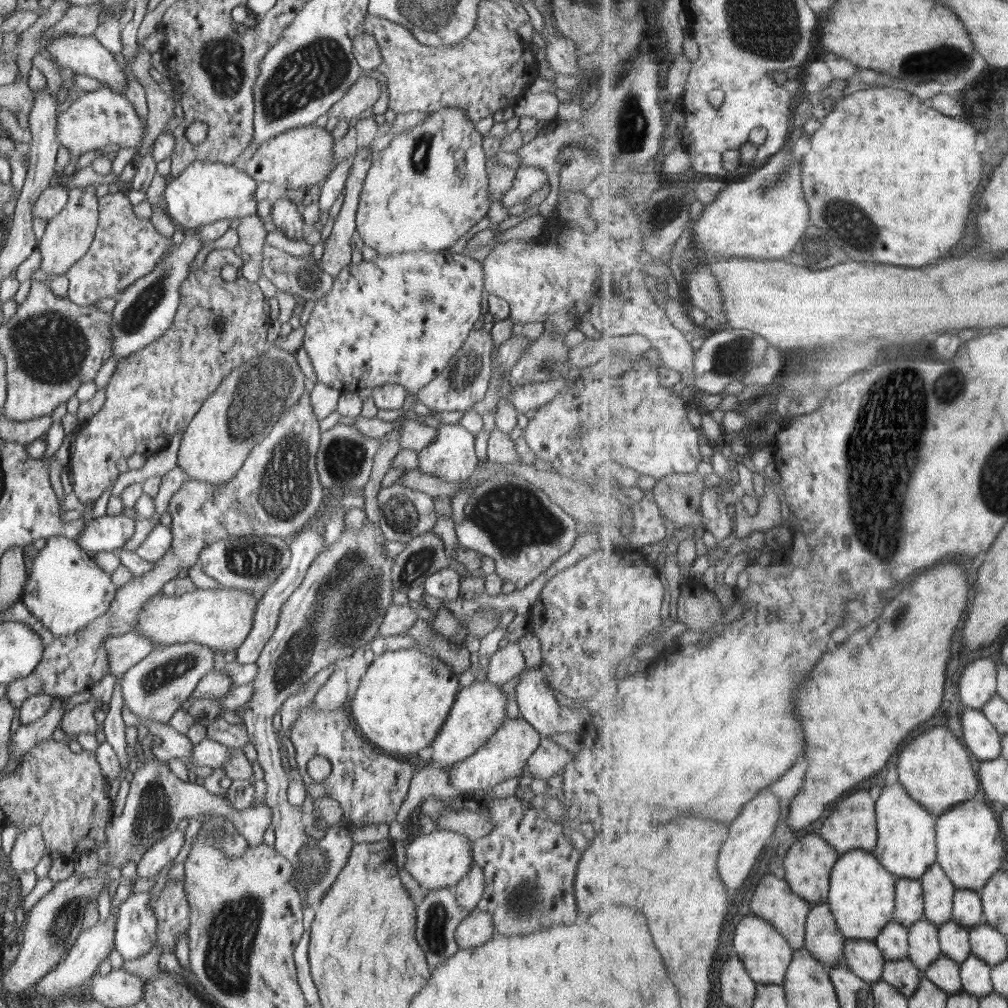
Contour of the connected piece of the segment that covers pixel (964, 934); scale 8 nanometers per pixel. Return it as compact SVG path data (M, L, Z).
M956 920L941 925L941 943L946 955L962 963L975 954L971 941L971 928Z

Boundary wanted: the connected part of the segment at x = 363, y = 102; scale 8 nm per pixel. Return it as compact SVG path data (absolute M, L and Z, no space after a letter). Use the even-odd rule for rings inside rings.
M365 74L343 94L343 97L333 104L328 116L334 118L358 118L364 110L370 110L382 94L381 84L369 74Z

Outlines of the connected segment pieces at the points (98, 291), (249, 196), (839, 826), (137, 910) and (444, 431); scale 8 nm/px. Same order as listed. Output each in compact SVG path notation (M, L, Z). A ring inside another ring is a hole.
M125 191L110 194L99 198L99 219L88 253L76 264L72 264L72 268L68 268L65 274L70 281L70 287L67 291L68 299L78 306L92 306L98 301L105 298L117 298L117 296L129 288L136 280L148 275L154 271L161 256L166 250L173 245L172 238L165 238L158 234L150 219L140 219L134 211L133 205L127 197Z
M195 160L176 178L169 177L164 189L164 210L177 227L185 232L218 220L244 219L256 214L254 193L256 181L245 171L232 164Z
M870 790L857 792L845 799L824 822L822 835L842 854L857 850L874 852L879 846L879 812L876 798L872 798Z
M148 892L130 894L119 906L117 923L115 924L115 951L124 961L134 960L150 952L157 937L157 918L149 903L151 896Z
M443 424L436 428L436 438L419 451L416 468L422 472L447 480L447 482L467 482L479 461L474 447L475 436L472 436L466 428L457 424Z

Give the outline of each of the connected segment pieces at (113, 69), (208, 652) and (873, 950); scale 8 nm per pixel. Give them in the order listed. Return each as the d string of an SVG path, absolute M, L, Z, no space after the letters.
M58 35L58 37L52 37L48 41L47 58L50 58L53 62L56 62L59 66L68 71L79 74L86 74L86 76L93 76L97 78L104 87L108 87L114 91L126 91L128 86L128 80L124 71L118 65L118 62L114 59L114 55L105 47L102 46L94 36L80 37L78 35Z
M193 642L171 644L150 651L148 656L123 674L125 708L130 709L130 714L136 716L138 724L160 722L164 726L170 726L168 722L173 714L196 690L200 679L214 672L216 658L221 658L220 656L213 648Z
M848 939L846 965L872 983L884 979L887 967L886 953L876 940Z

